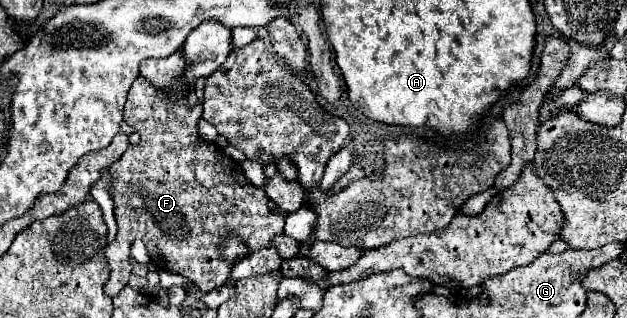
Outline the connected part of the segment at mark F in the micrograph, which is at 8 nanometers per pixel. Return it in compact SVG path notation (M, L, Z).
M142 76L134 80L128 92L124 120L142 140L138 146L128 146L122 158L110 166L110 194L118 222L118 234L106 246L110 264L106 294L110 298L128 282L130 246L136 238L146 244L152 262L160 270L190 278L202 292L210 292L230 280L234 266L226 266L218 258L218 242L230 230L238 230L250 242L250 252L276 246L280 258L298 254L298 242L284 234L286 216L268 208L266 194L246 180L238 162L228 158L220 146L200 138L196 130L200 112L200 104L192 110L186 102L182 106L166 106L162 94Z

